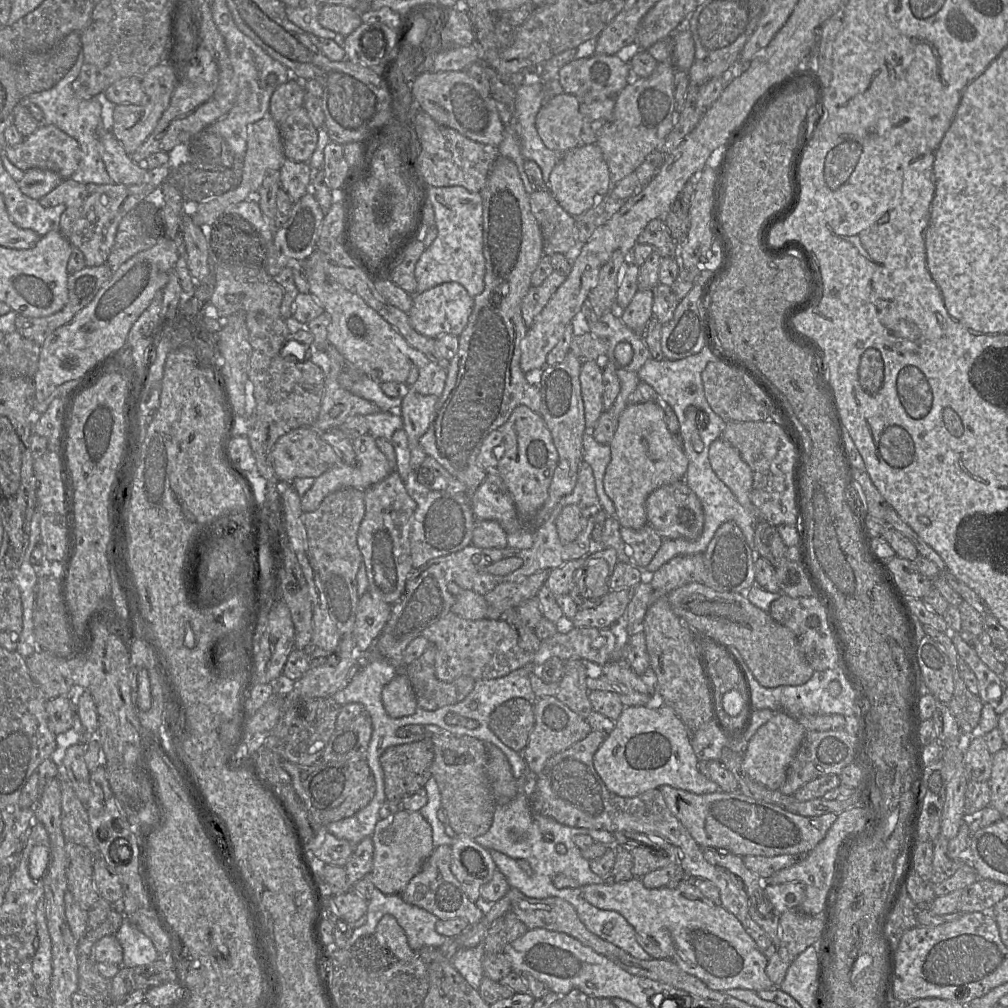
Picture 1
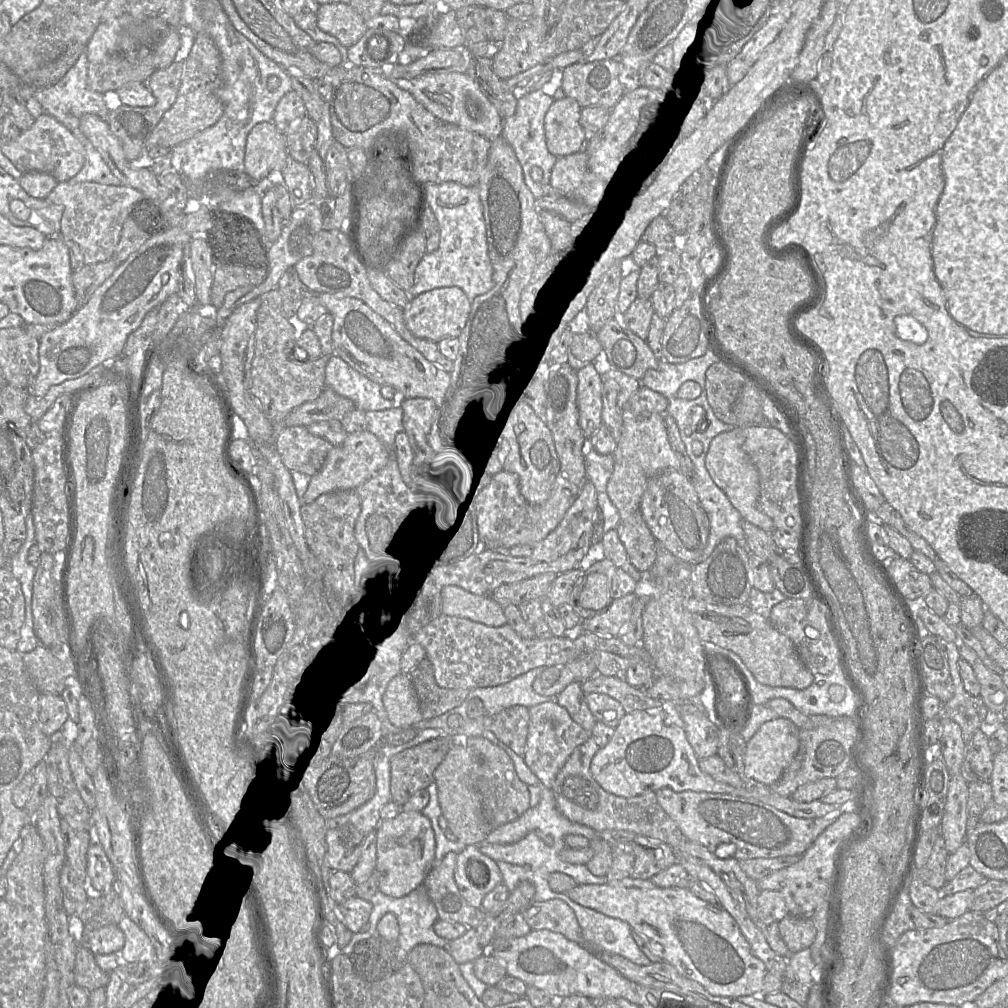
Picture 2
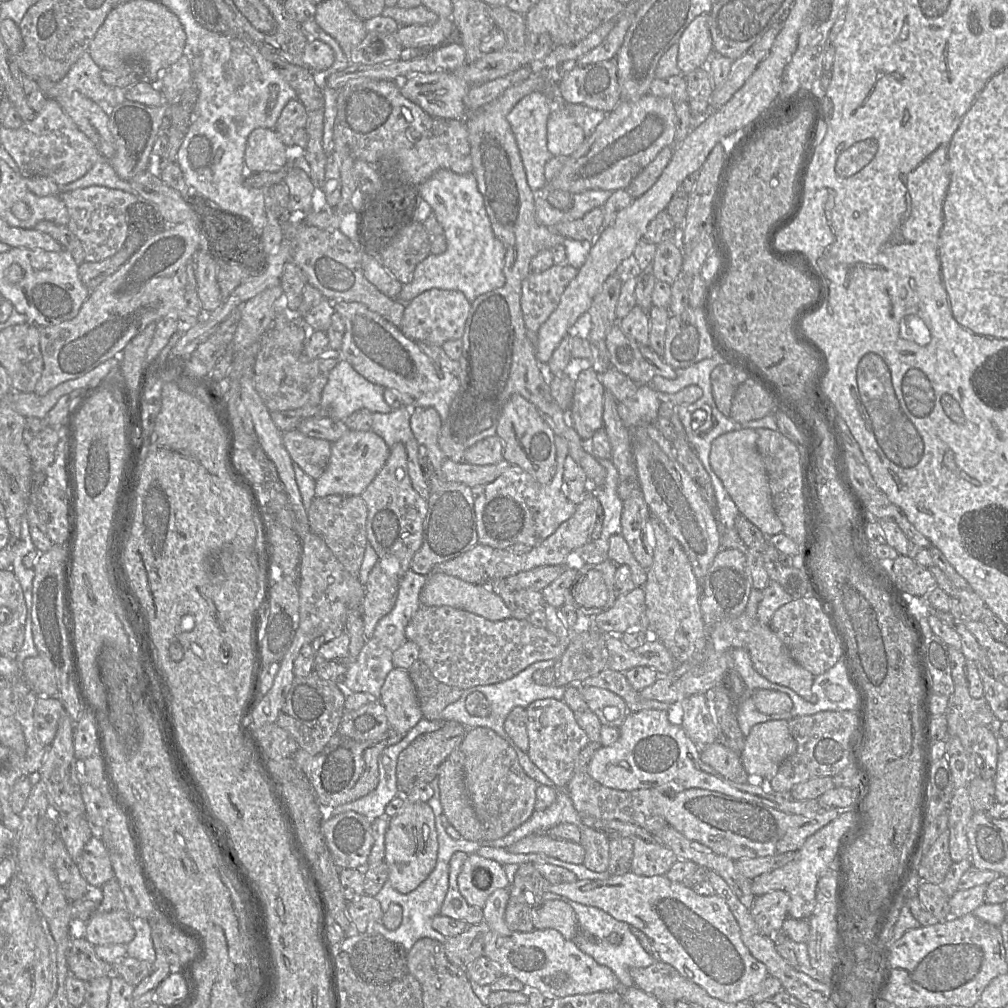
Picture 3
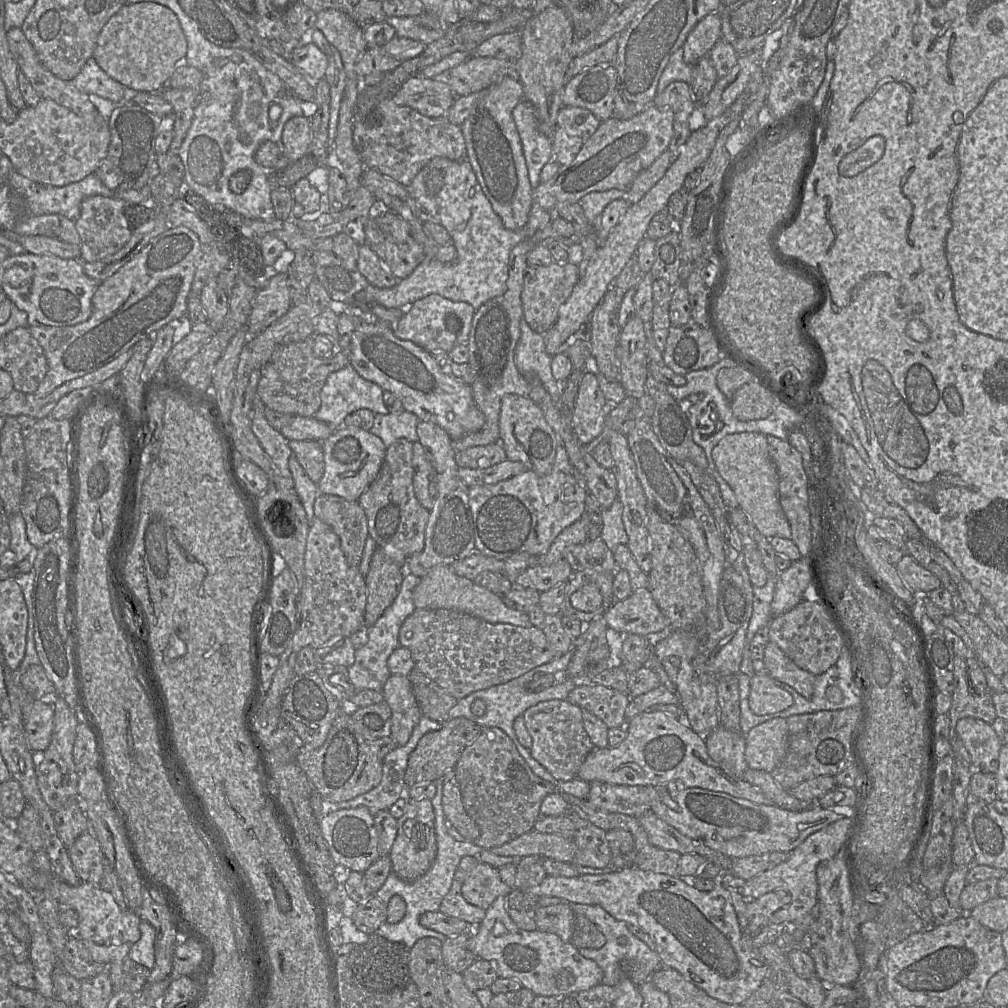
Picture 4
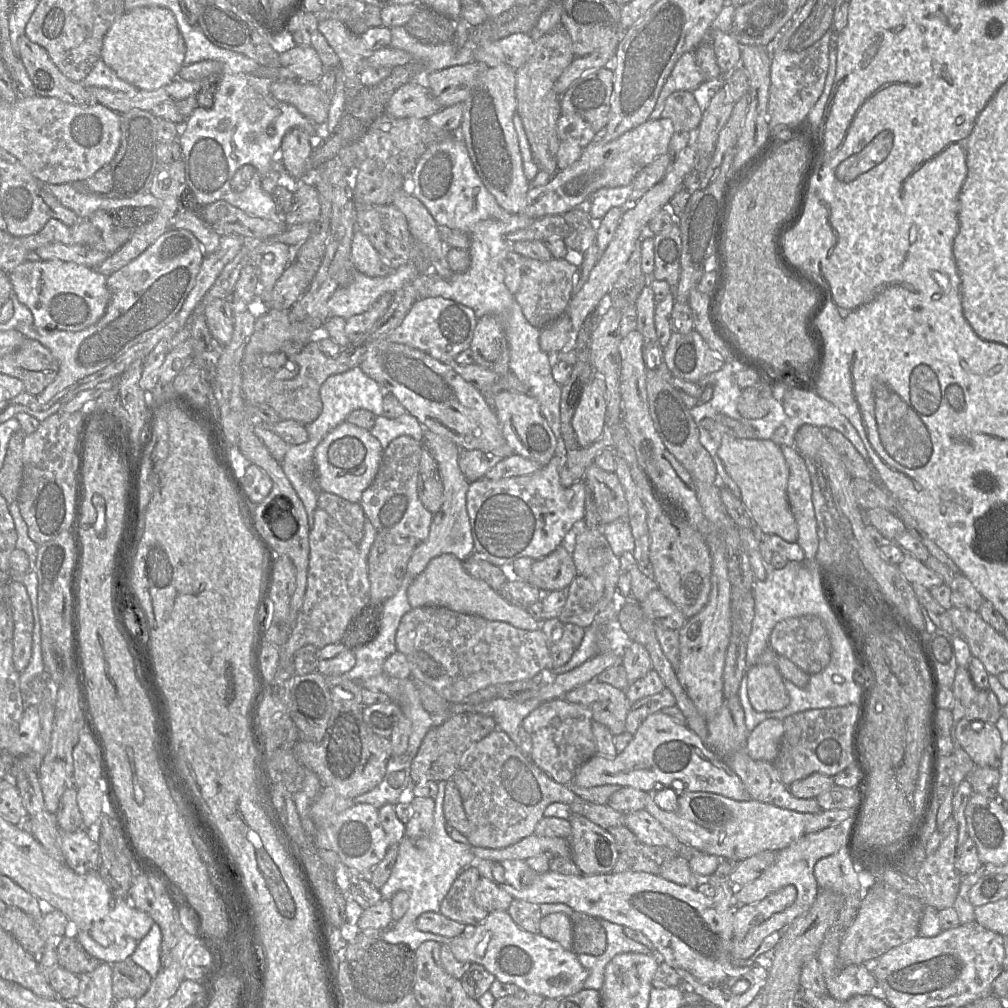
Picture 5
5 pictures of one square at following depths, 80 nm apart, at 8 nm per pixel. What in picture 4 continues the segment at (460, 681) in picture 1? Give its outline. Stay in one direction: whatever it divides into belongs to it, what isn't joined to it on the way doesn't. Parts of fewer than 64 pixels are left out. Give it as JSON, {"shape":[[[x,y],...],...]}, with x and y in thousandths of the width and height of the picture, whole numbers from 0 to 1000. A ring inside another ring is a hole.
{"shape":[[[412,662],[404,672],[419,709],[436,717],[443,716],[444,706],[454,694]]]}

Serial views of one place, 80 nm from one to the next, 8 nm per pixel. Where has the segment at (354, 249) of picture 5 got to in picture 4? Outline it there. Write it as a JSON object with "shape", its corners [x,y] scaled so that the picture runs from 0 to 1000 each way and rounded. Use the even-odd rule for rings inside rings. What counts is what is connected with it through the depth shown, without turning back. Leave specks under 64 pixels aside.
{"shape":[[[364,241],[355,245],[354,263],[357,271],[367,283],[375,286],[388,286],[396,280]]]}

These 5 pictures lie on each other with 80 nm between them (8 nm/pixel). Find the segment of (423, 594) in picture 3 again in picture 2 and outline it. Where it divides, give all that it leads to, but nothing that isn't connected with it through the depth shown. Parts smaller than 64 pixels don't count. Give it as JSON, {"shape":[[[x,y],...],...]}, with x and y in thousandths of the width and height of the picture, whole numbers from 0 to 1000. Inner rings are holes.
{"shape":[[[448,578],[439,581],[437,608],[484,621],[502,619],[498,600],[486,589],[472,589]]]}

